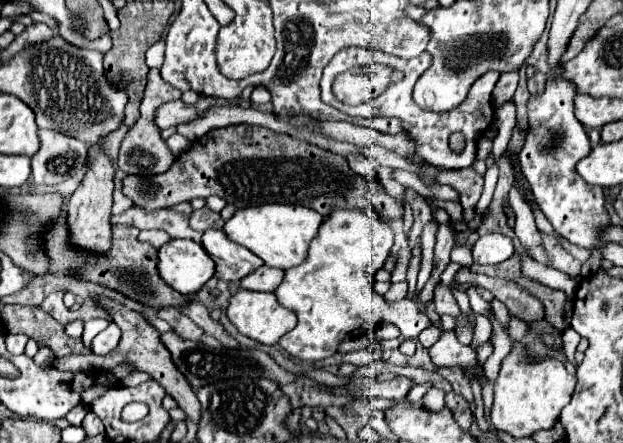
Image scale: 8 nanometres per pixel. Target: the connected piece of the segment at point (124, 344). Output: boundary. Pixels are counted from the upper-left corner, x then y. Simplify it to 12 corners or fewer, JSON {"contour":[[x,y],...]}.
{"contour":[[113,298],[99,304],[123,332],[105,356],[56,358],[61,371],[108,371],[131,364],[199,424],[201,404],[141,312]]}

